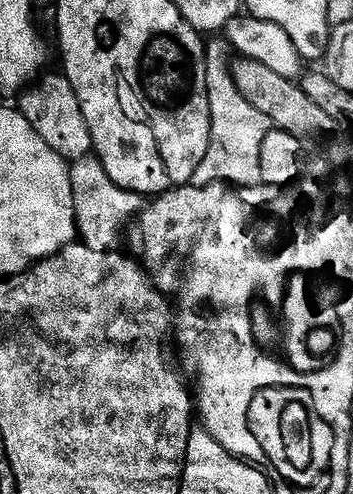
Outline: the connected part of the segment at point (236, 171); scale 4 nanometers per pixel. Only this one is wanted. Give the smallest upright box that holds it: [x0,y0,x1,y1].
[191,40,270,187]

